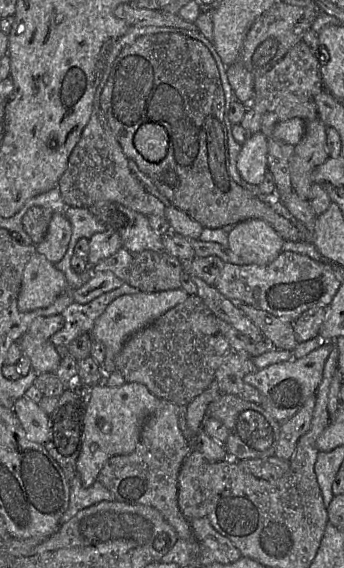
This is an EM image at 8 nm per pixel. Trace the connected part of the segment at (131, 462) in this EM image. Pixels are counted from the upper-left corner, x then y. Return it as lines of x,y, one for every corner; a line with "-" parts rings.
161,400
156,411
145,422
134,452
109,458
97,476
97,481
115,497
114,501
148,505
157,509
174,528
178,538
190,540
193,533
190,521
178,505
178,474
191,452
188,441
179,427
181,407

